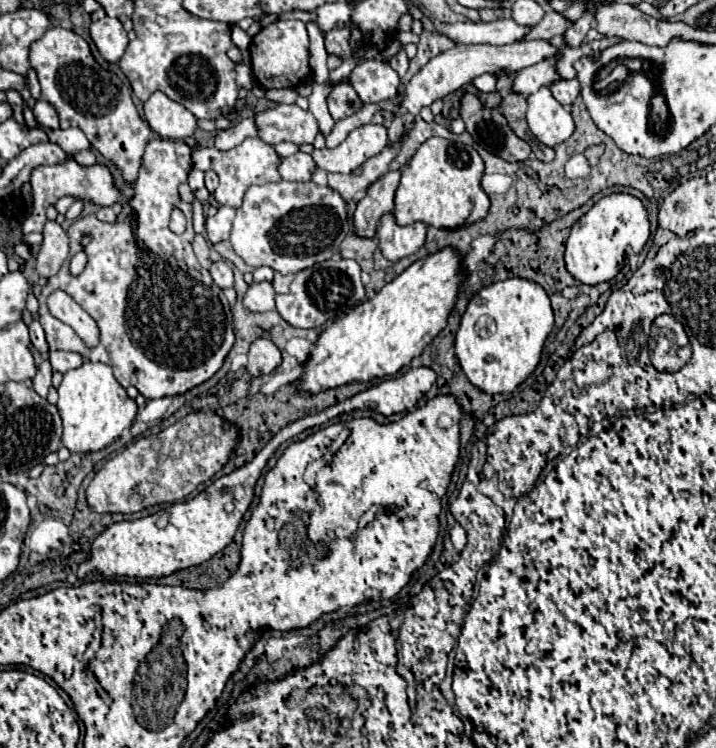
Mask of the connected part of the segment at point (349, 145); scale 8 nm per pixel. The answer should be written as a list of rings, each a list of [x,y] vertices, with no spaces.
[[[363,125],[335,149],[315,149],[313,159],[319,169],[335,173],[351,173],[369,157],[381,153],[387,145],[387,129],[383,125]]]

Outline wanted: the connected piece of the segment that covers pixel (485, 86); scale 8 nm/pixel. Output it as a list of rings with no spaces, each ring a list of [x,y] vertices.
[[[489,73],[475,77],[471,83],[473,83],[473,87],[477,87],[477,89],[483,91],[483,93],[491,93],[491,91],[495,91],[495,77],[491,77]]]

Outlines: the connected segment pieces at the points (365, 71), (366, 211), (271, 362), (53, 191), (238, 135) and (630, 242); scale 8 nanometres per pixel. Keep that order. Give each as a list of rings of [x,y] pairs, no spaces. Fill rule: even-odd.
[[[363,61],[351,71],[351,85],[363,103],[381,103],[399,93],[399,75],[381,61]]]
[[[387,171],[381,179],[377,179],[365,193],[365,197],[357,203],[353,213],[353,229],[359,237],[375,237],[377,223],[381,215],[393,211],[393,197],[399,185],[401,171]]]
[[[255,339],[251,343],[249,349],[249,363],[247,363],[247,371],[253,377],[261,377],[261,375],[269,375],[271,371],[275,371],[281,365],[281,351],[279,347],[271,341],[271,339]]]
[[[69,157],[69,161],[57,165],[39,165],[37,169],[33,169],[31,173],[31,189],[33,189],[33,213],[22,223],[23,234],[31,232],[41,233],[43,225],[45,225],[45,209],[53,203],[57,203],[57,199],[65,197],[65,195],[73,195],[73,197],[81,197],[85,201],[93,201],[95,205],[101,207],[111,207],[119,201],[119,189],[113,185],[113,177],[107,171],[107,167],[103,165],[93,165],[93,167],[81,167],[73,157]]]
[[[253,117],[241,119],[239,123],[233,123],[229,129],[219,131],[215,137],[215,147],[221,151],[229,151],[239,143],[243,143],[247,137],[257,137],[257,127]]]
[[[611,193],[599,199],[573,227],[567,239],[565,263],[567,271],[587,283],[597,285],[613,279],[623,265],[627,253],[639,253],[651,235],[651,223],[641,199],[629,193]]]

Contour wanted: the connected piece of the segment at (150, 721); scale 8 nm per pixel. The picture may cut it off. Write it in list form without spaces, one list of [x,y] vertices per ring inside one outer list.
[[[167,621],[165,629],[161,631],[161,641],[147,653],[147,657],[139,663],[135,677],[133,677],[133,689],[131,689],[131,707],[135,713],[135,719],[149,731],[161,731],[165,725],[169,725],[177,713],[177,707],[181,705],[187,689],[187,665],[185,657],[181,653],[181,633],[185,627],[181,621]]]

